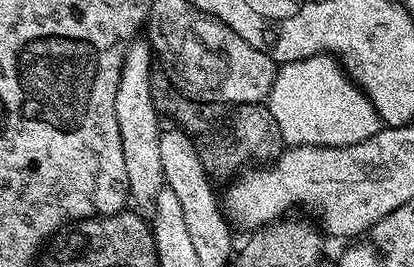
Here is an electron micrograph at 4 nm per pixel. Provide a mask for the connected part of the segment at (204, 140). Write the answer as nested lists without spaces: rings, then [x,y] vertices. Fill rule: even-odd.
[[[154,82],[151,86],[151,98],[162,117],[173,115],[172,123],[191,137],[210,177],[236,177],[254,162],[276,160],[283,151],[281,131],[264,103],[204,104],[175,94],[173,85],[168,82]]]

